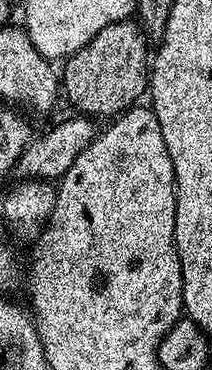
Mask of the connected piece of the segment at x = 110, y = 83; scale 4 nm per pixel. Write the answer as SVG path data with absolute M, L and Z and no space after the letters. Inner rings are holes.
M134 19L113 22L101 30L84 48L77 50L66 61L67 69L62 69L65 81L65 96L80 113L95 118L107 116L115 118L136 103L139 95L149 88L148 37Z

